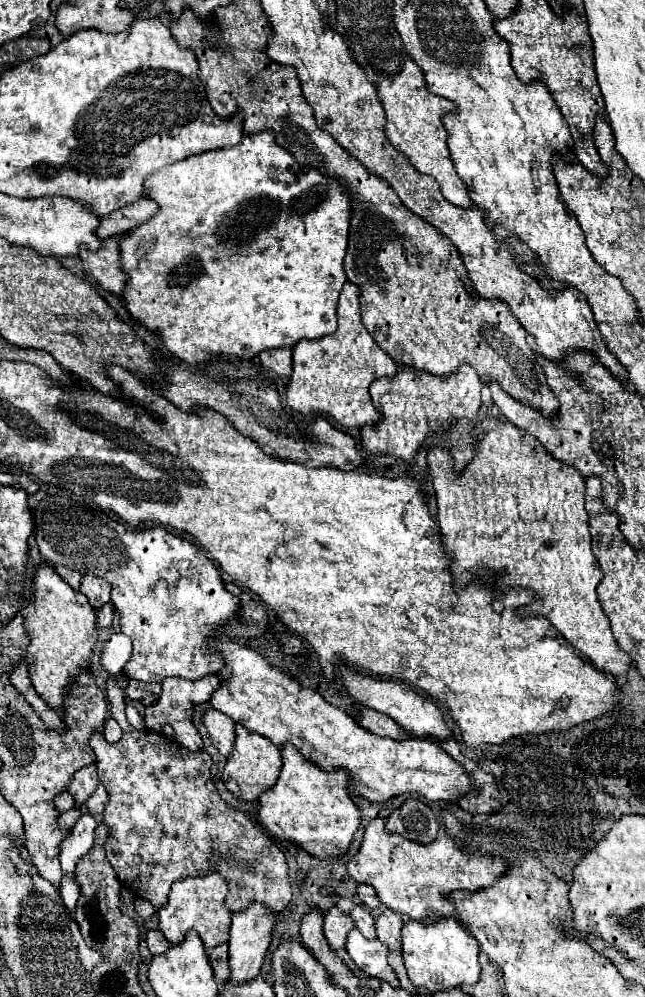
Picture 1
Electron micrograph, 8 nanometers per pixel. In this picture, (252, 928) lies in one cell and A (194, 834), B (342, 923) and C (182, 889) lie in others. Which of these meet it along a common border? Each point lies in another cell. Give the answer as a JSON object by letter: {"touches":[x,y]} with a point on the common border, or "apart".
{"A":{"touches":[259,903]},"B":"apart","C":{"touches":[229,928]}}

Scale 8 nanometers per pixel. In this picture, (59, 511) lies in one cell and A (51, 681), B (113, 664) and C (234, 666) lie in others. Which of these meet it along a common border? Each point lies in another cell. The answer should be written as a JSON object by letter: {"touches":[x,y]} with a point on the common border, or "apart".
{"A":{"touches":[48,563]},"B":{"touches":[131,648]},"C":{"touches":[218,652]}}

